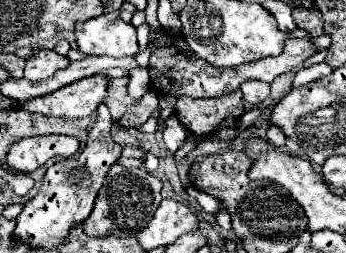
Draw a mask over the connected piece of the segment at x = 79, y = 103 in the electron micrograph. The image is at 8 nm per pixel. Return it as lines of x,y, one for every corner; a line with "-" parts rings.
94,74
82,80
76,80
64,88
58,88
50,94
36,96
24,104
20,110
36,112
42,116
60,116
60,118
80,118
96,112
98,104
106,96
106,76

